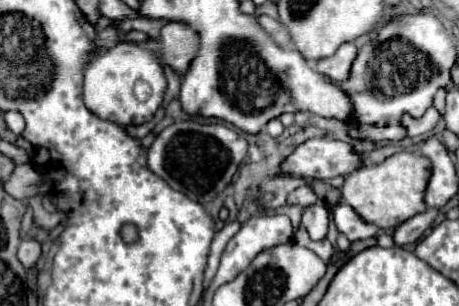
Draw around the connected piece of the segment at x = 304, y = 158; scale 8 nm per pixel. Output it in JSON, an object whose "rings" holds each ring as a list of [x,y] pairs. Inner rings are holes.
{"rings":[[[320,137],[296,147],[294,153],[282,163],[282,171],[328,181],[336,175],[352,173],[354,169],[362,167],[362,163],[362,155],[348,143]]]}

